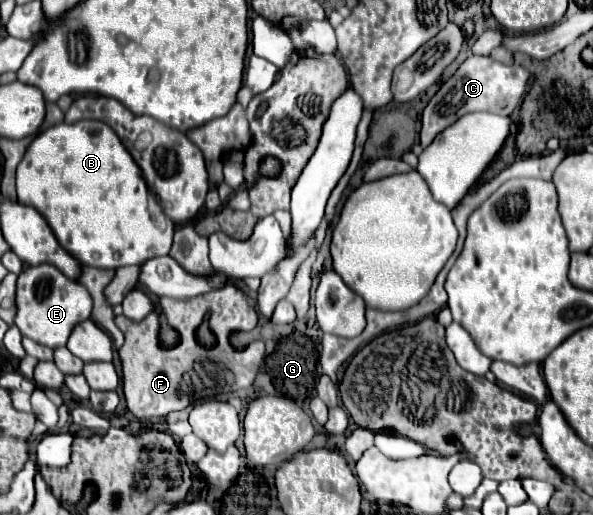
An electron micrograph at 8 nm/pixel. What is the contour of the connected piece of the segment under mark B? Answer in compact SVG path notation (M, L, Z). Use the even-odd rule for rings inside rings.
M83 120L77 124L55 124L43 130L27 148L17 166L17 198L19 204L33 206L57 234L61 246L81 260L85 266L119 268L145 264L151 258L167 256L173 244L171 220L167 228L157 228L147 212L147 184L139 166L121 144L119 136L99 120Z

